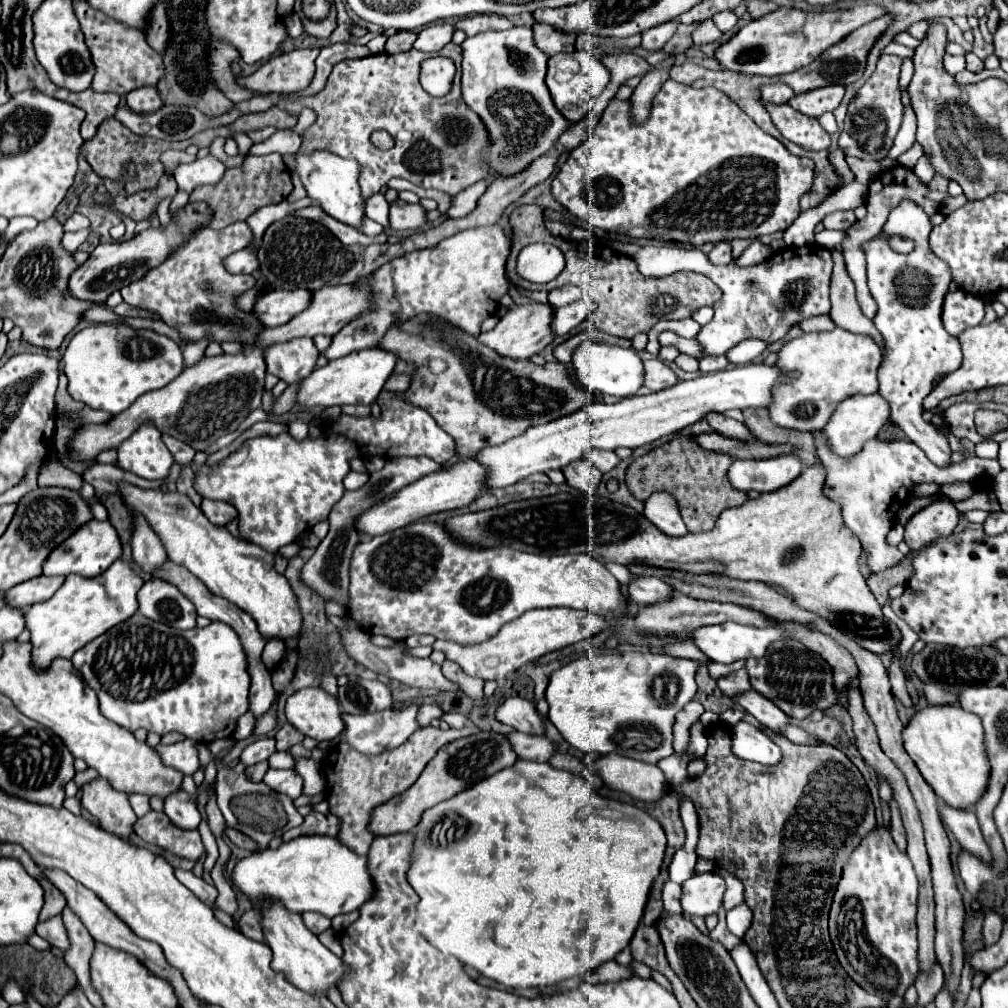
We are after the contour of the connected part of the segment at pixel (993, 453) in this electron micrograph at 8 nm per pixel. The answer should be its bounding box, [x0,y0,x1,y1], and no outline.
[976,438,998,458]

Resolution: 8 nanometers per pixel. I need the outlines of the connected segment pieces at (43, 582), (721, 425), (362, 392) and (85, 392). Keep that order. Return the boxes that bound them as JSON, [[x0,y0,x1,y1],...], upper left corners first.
[[6,576,66,610],[704,412,754,442],[298,348,398,406],[60,322,184,414]]

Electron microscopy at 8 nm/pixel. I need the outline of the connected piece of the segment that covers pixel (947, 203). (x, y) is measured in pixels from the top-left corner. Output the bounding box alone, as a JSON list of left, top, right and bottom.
[940,194,968,214]

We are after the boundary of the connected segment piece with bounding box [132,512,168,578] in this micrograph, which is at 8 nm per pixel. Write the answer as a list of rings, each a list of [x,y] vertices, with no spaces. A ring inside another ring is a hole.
[[[134,512],[134,516],[136,516],[136,532],[132,536],[132,558],[142,568],[142,572],[154,578],[152,570],[158,570],[160,566],[164,566],[168,556],[160,538],[148,526],[144,516],[140,516],[138,512]]]

